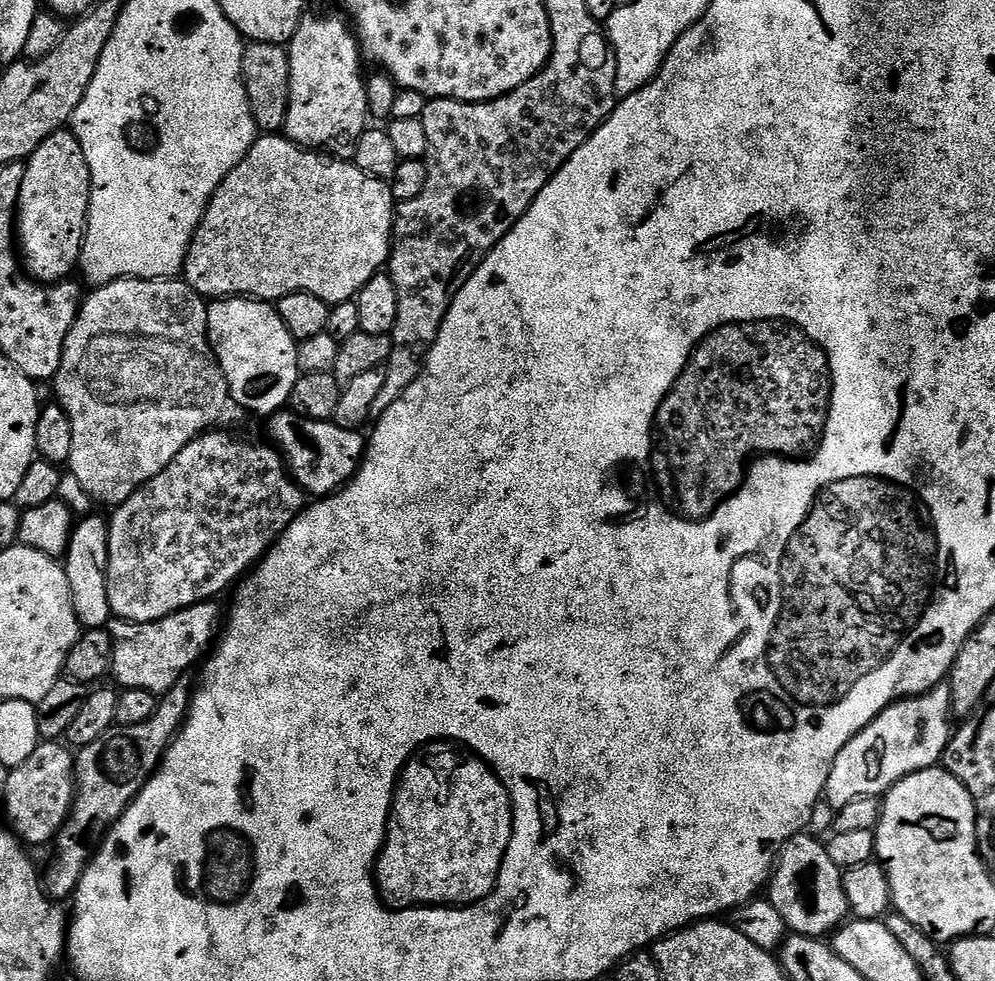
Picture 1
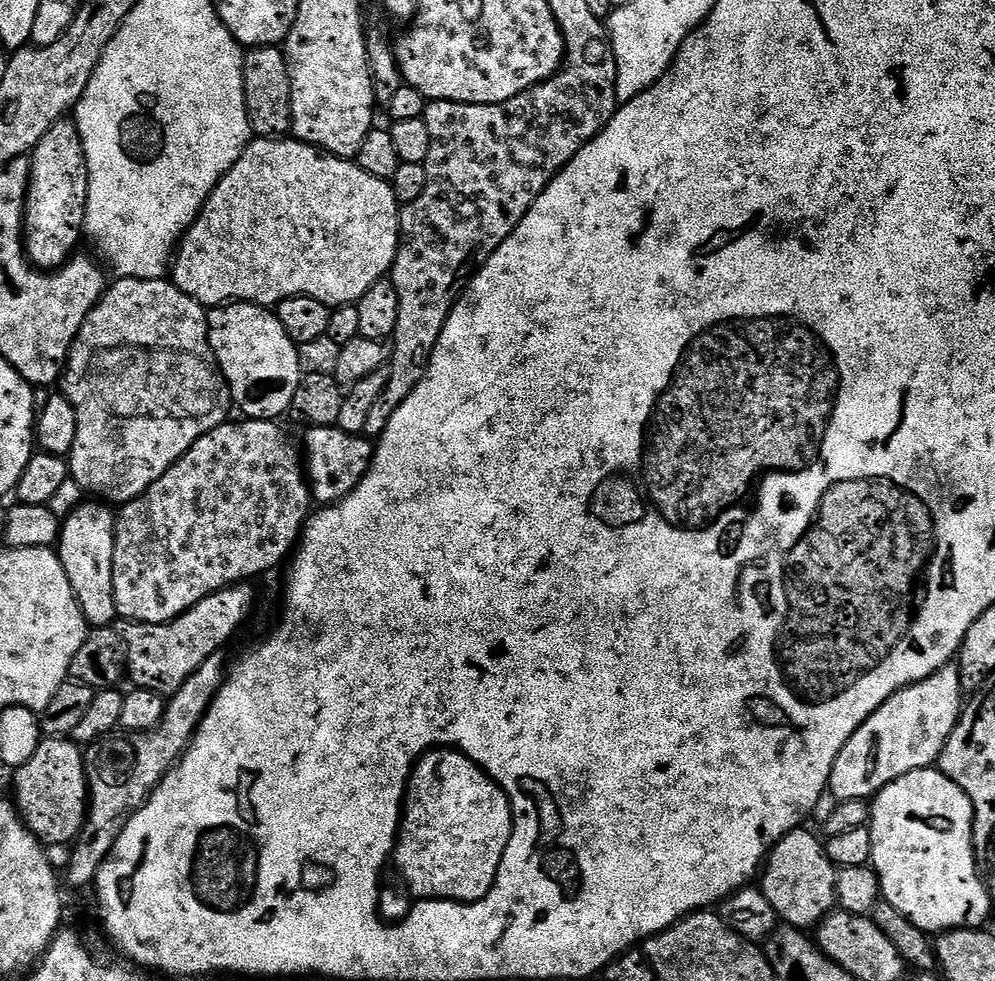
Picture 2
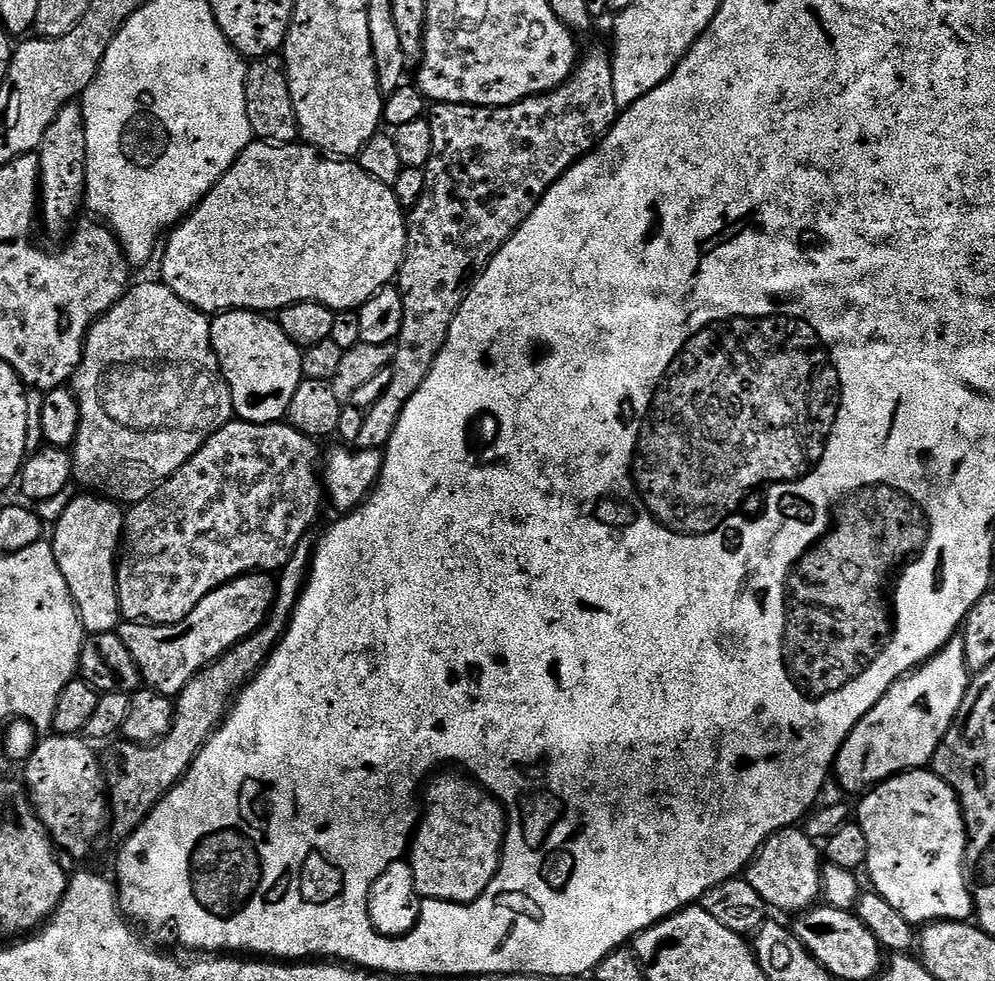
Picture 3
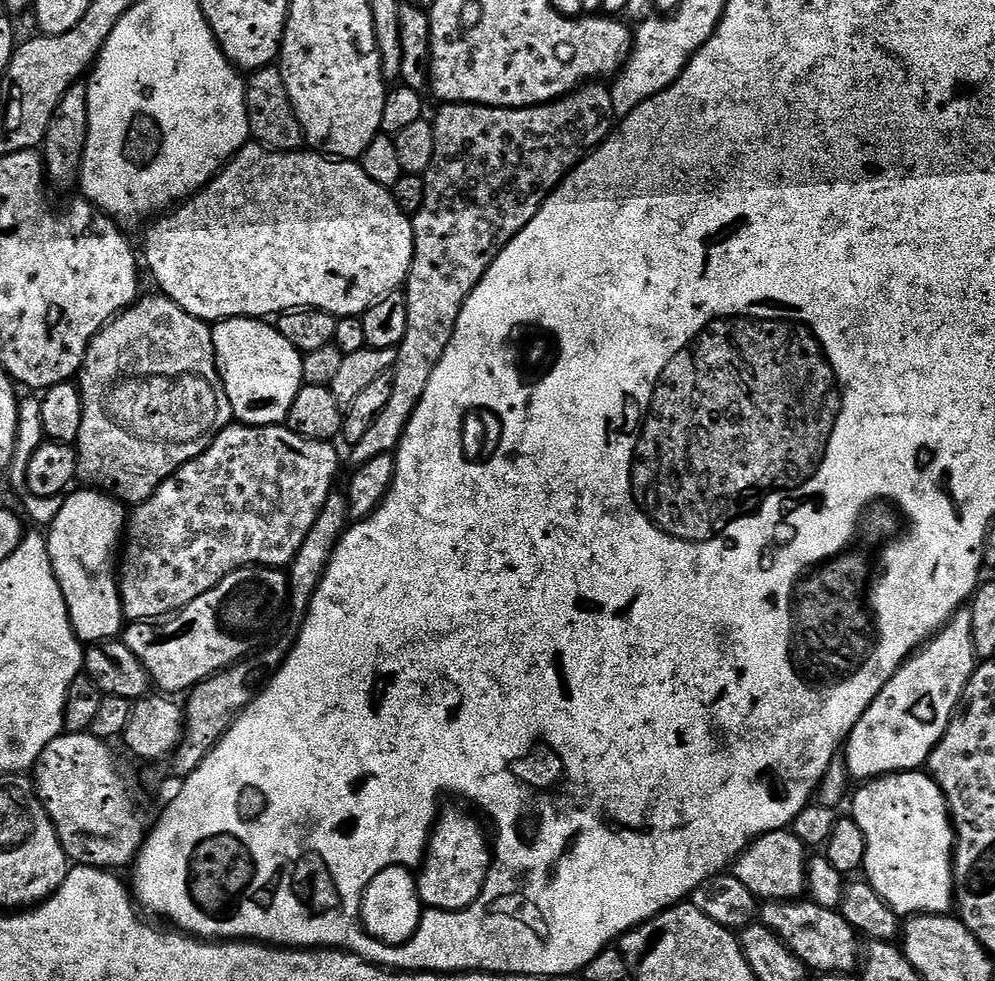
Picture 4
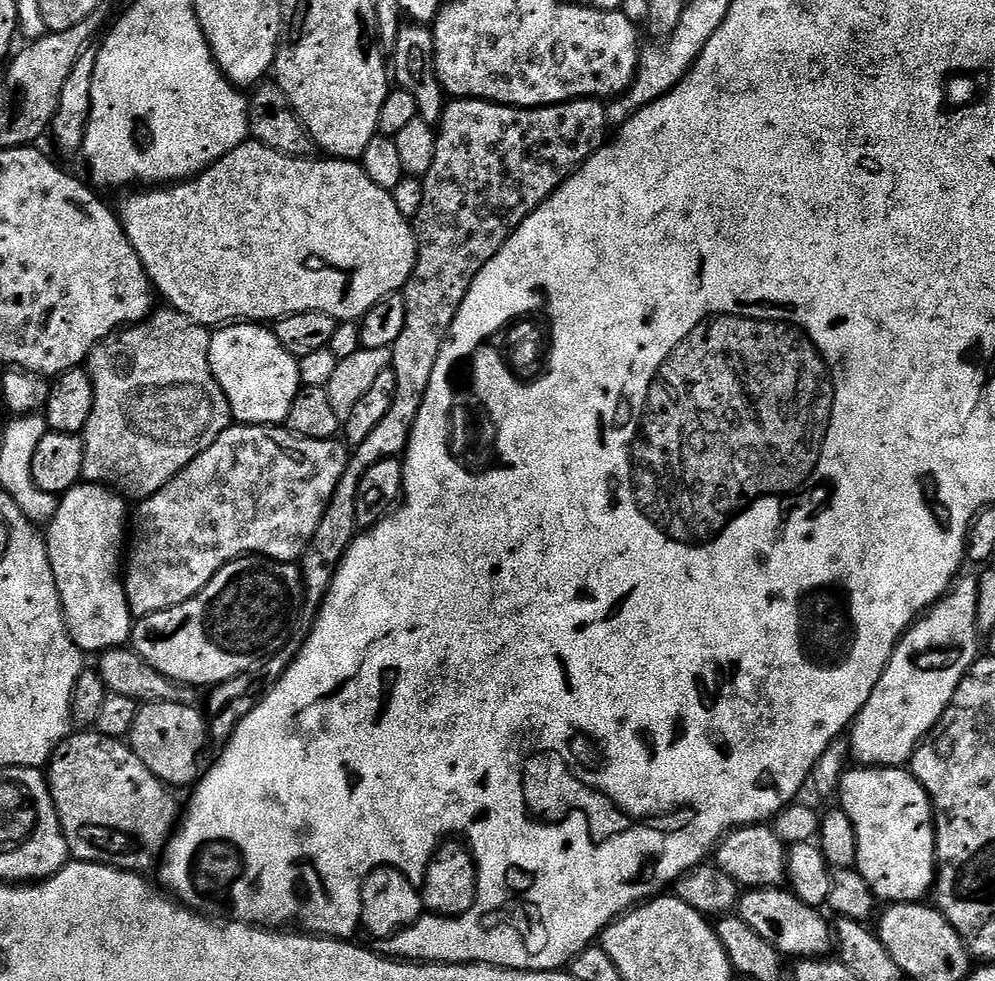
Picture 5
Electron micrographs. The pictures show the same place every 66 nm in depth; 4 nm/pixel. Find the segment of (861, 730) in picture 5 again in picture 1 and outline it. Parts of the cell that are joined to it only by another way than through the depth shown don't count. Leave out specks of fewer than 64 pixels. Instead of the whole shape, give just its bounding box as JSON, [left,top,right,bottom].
[823,682,952,810]

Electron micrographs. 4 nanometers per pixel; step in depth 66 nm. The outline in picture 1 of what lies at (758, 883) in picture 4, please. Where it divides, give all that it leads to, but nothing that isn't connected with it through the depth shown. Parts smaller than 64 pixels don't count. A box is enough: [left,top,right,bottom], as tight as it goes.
[770,834,849,938]

